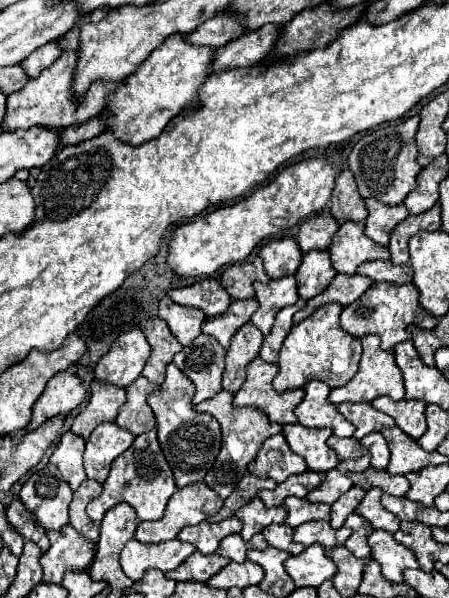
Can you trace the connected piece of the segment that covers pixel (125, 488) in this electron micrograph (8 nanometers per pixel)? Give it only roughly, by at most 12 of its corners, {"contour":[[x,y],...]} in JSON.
{"contour":[[155,430],[111,464],[87,516],[125,500],[159,520],[177,486]]}

